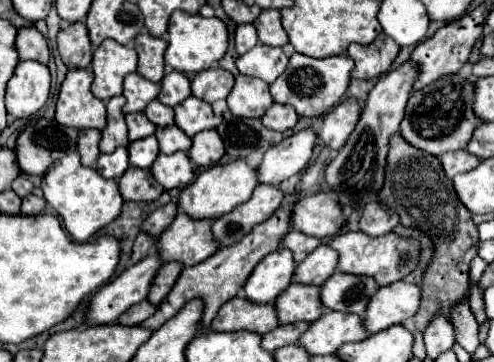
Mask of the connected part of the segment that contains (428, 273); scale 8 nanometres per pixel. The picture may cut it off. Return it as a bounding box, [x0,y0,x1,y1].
[378,134,478,332]

